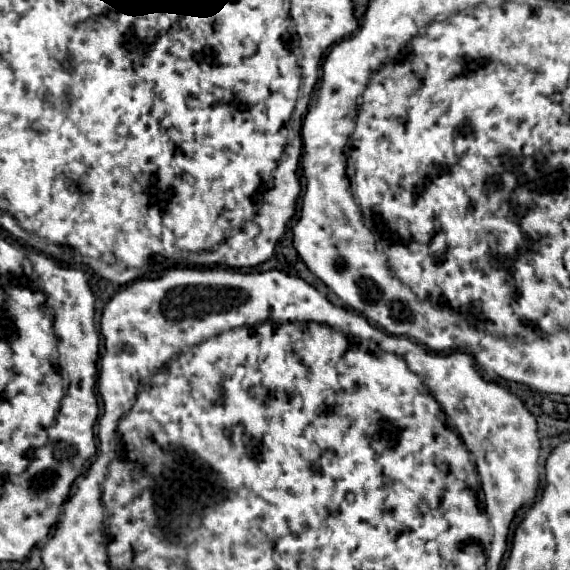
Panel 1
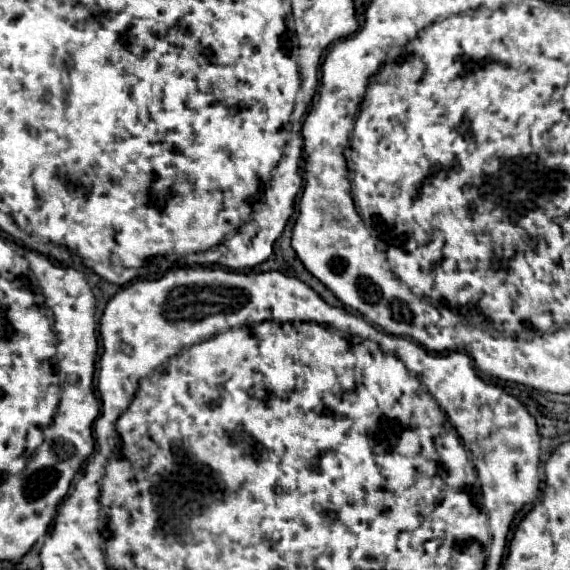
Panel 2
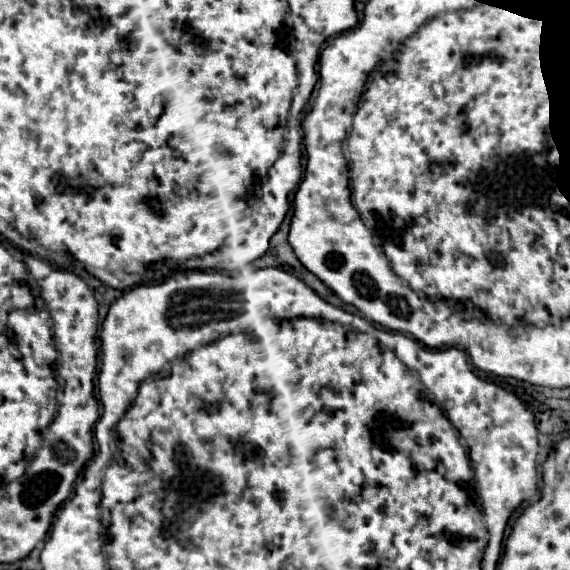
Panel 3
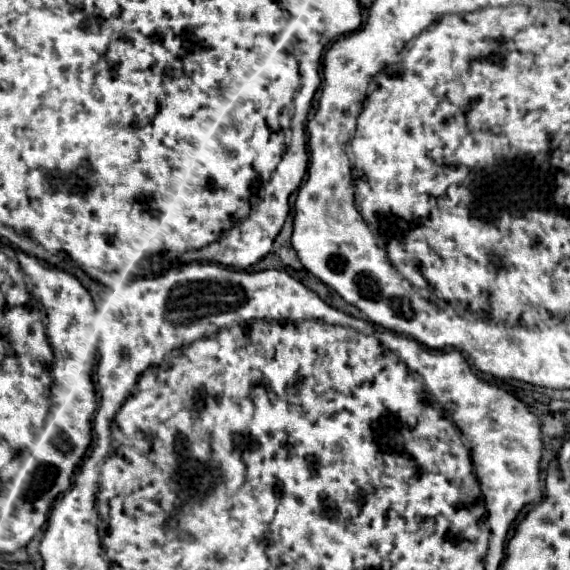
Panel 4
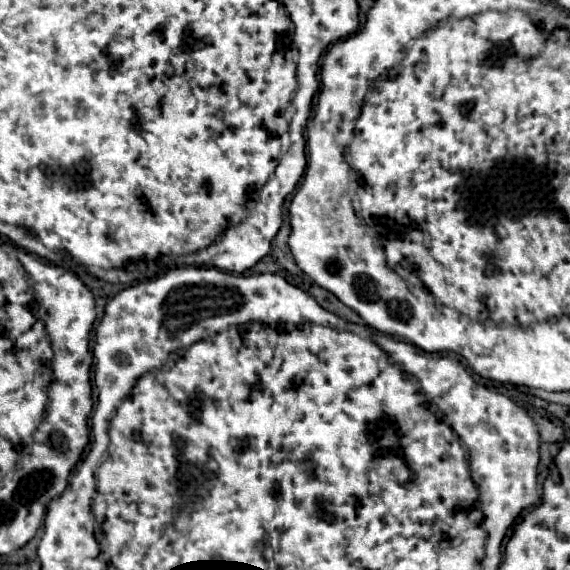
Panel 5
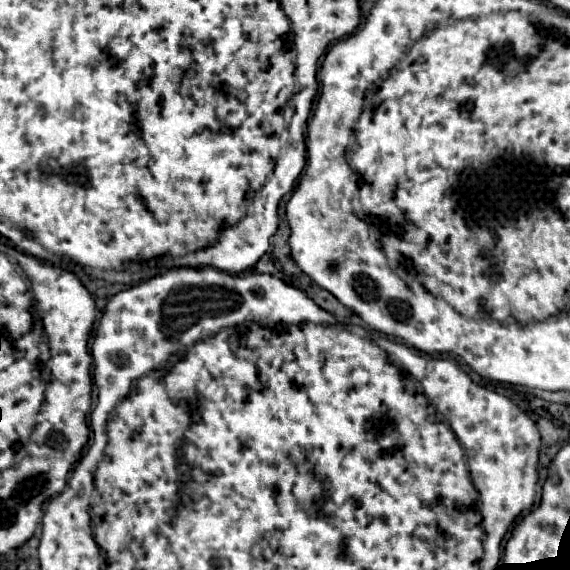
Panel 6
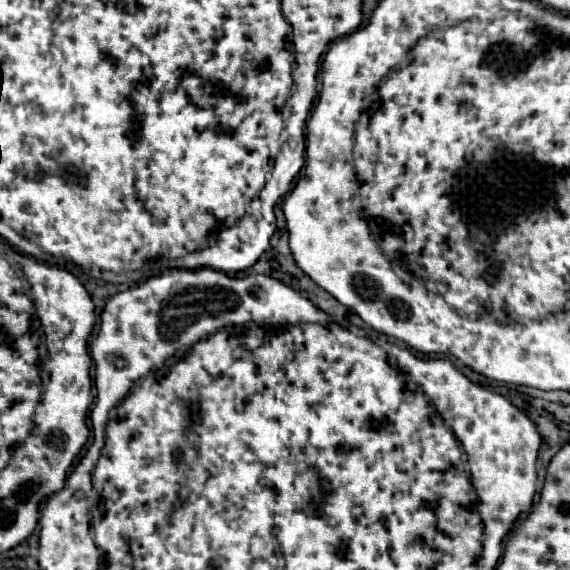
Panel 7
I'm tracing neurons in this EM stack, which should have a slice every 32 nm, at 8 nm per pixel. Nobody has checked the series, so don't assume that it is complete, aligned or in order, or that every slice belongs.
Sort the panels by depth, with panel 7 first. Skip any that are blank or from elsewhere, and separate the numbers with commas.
7, 6, 5, 4, 3, 2, 1

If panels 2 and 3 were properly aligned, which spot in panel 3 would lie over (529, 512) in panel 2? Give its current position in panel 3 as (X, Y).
(527, 507)

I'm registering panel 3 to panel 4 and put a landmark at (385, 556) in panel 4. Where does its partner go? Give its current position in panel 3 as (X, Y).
(381, 554)

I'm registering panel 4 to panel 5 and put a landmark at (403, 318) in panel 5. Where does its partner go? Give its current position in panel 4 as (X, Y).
(405, 315)

